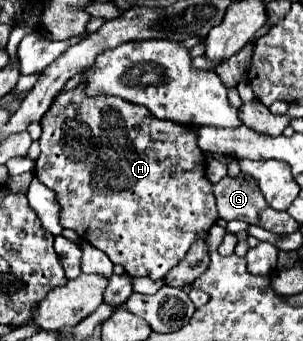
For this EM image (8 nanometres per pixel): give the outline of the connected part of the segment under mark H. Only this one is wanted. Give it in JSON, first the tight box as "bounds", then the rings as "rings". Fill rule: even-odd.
{"bounds":[35,84,219,280],"rings":[[[79,84],[77,88],[73,88],[71,92],[63,90],[51,104],[51,108],[47,110],[47,114],[41,118],[41,126],[43,126],[43,136],[41,136],[41,156],[37,160],[39,168],[35,166],[35,176],[39,178],[39,182],[43,182],[47,188],[57,192],[57,202],[61,204],[61,224],[63,228],[71,228],[77,234],[83,234],[81,238],[89,244],[93,244],[95,248],[99,248],[101,252],[105,252],[109,256],[109,260],[113,264],[121,264],[125,268],[127,274],[131,276],[147,276],[151,280],[159,280],[167,274],[167,270],[171,270],[171,266],[177,266],[179,260],[187,254],[187,250],[197,242],[201,232],[207,232],[219,218],[217,214],[217,206],[215,206],[215,196],[213,196],[213,184],[207,180],[205,176],[205,156],[203,152],[199,154],[199,146],[197,146],[197,134],[193,128],[183,126],[183,124],[175,124],[169,120],[159,120],[155,118],[147,108],[139,106],[139,104],[131,104],[131,102],[123,102],[123,98],[115,98],[115,96],[89,96],[83,90],[83,84]],[[117,168],[117,178],[107,178],[107,182],[99,182],[99,178],[103,180],[105,174],[109,170]]]}

